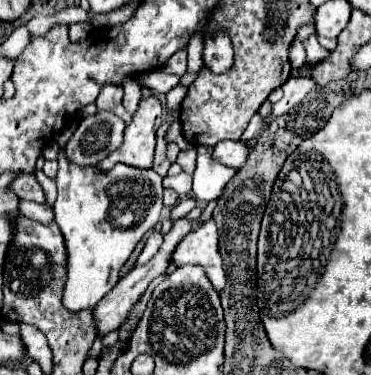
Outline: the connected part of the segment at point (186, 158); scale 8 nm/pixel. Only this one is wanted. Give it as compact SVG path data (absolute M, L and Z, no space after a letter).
M192 147L189 150L181 151L177 156L176 163L179 163L183 167L184 172L192 174L196 167L196 158L196 149Z

